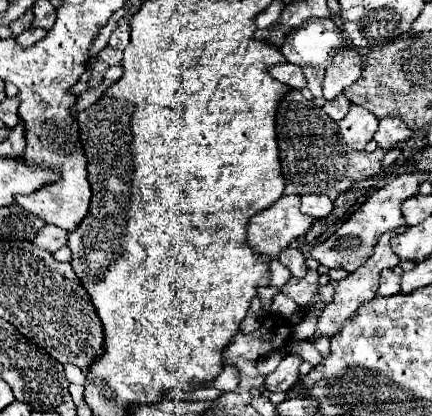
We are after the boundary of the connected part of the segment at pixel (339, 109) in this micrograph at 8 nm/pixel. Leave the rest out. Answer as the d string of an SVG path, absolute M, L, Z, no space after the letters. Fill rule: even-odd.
M340 93L336 99L326 101L322 109L324 109L334 121L340 121L340 119L344 119L344 115L348 113L348 107L350 107L350 101L346 99L346 95Z

